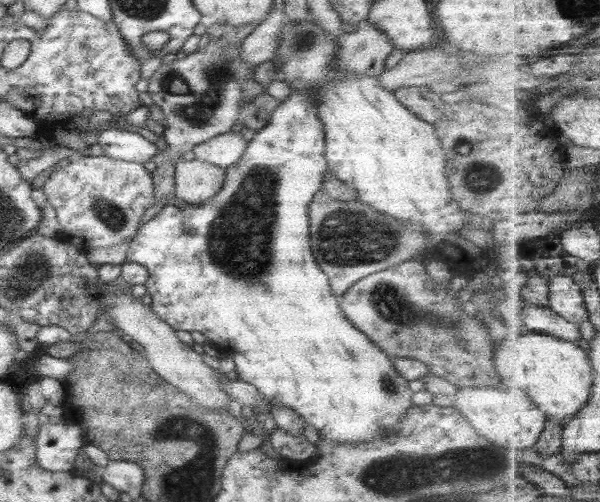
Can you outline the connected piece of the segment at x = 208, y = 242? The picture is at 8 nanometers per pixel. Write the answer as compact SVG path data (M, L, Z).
M291 91L270 113L267 123L258 129L250 141L247 142L240 158L227 166L224 178L218 192L195 206L186 204L173 196L148 221L143 223L130 240L126 248L126 261L138 264L147 271L147 279L143 282L146 295L150 296L150 311L162 319L172 330L184 332L200 332L205 340L213 342L221 356L232 359L238 379L251 384L269 404L279 404L293 410L308 426L316 430L319 439L326 444L356 444L356 442L370 442L377 438L384 438L403 418L403 414L410 408L408 381L400 378L392 368L393 359L370 342L354 325L342 314L338 308L338 299L331 294L326 275L316 266L312 258L312 250L308 240L308 216L306 208L310 198L323 183L322 174L327 170L323 148L323 126L317 115L315 98L308 91Z

